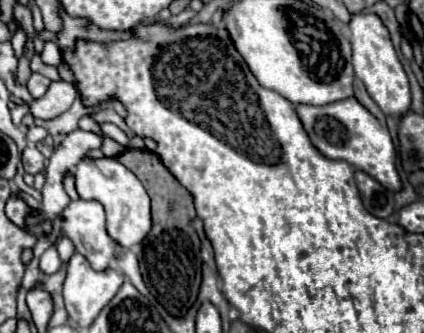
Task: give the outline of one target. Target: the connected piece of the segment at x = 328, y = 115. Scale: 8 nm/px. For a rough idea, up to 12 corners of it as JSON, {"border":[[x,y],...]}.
{"border":[[355,98],[297,106],[313,144],[403,188],[387,128]]}

